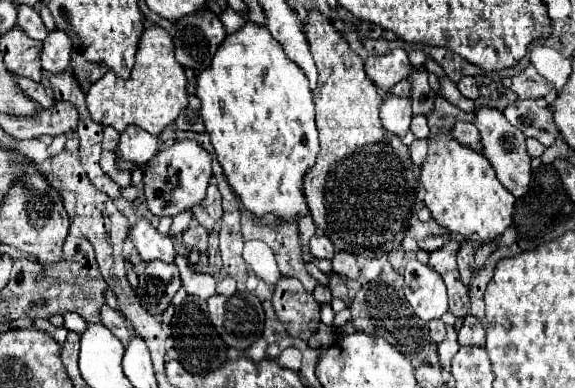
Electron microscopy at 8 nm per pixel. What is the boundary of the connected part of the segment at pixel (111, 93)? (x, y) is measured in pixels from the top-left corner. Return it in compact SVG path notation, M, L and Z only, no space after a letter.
M153 25L143 29L139 37L139 49L129 79L121 79L109 71L105 77L91 83L87 91L87 109L97 123L113 125L117 131L133 123L151 135L159 135L187 107L185 83L185 69L175 59L171 35L163 27Z

